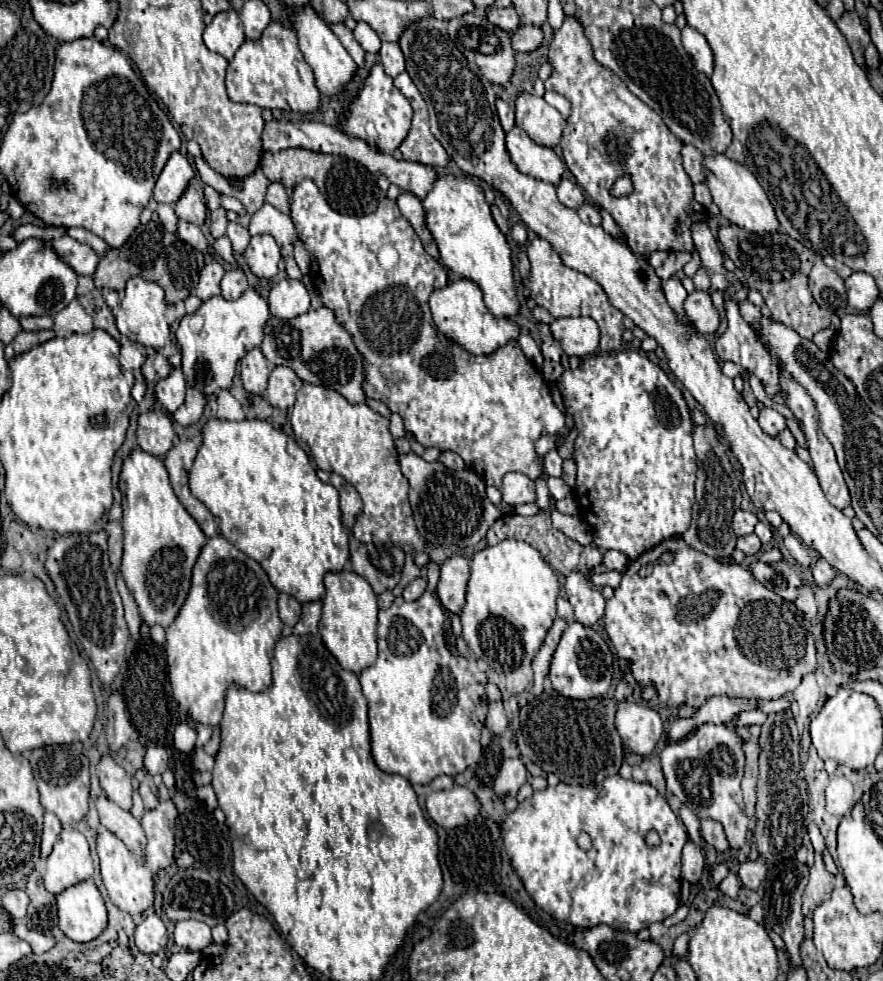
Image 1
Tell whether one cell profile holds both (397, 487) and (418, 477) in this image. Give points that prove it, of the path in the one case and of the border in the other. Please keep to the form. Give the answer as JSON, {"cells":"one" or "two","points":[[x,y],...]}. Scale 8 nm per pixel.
{"cells":"two","points":[[398,455],[401,471],[409,482],[408,496],[414,520],[421,537],[428,547]]}

